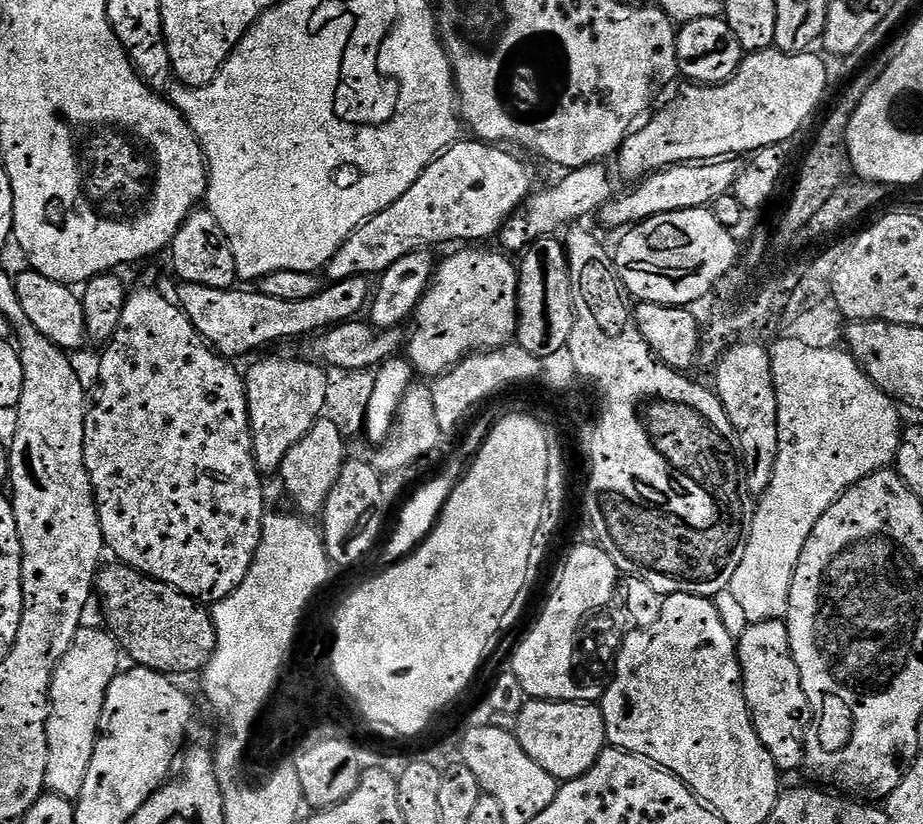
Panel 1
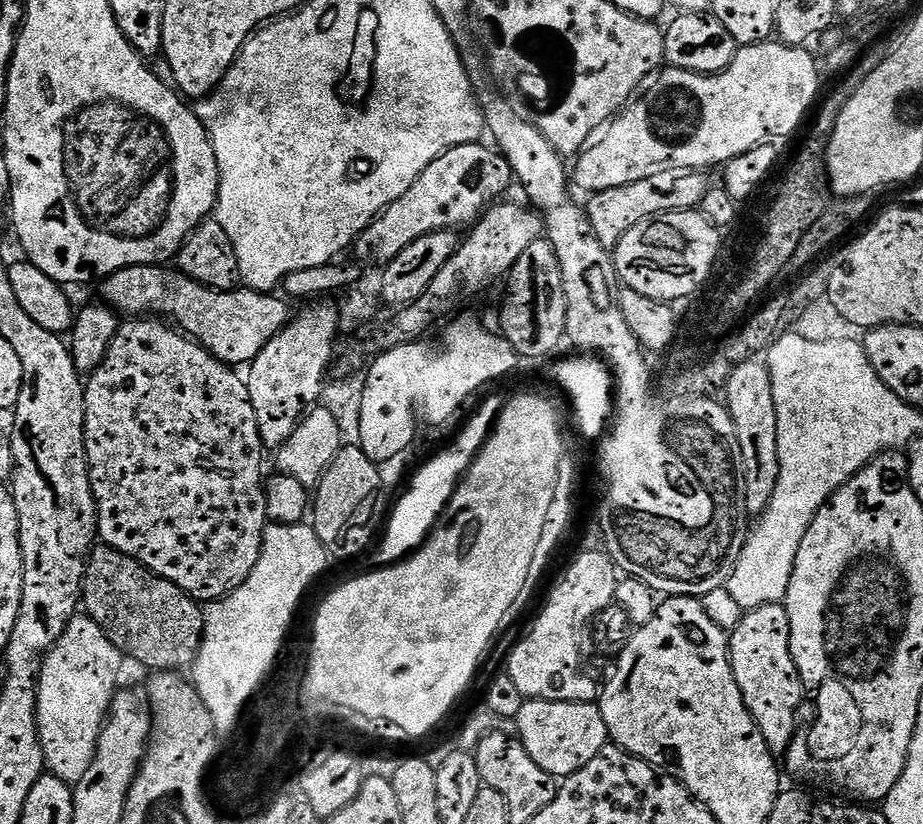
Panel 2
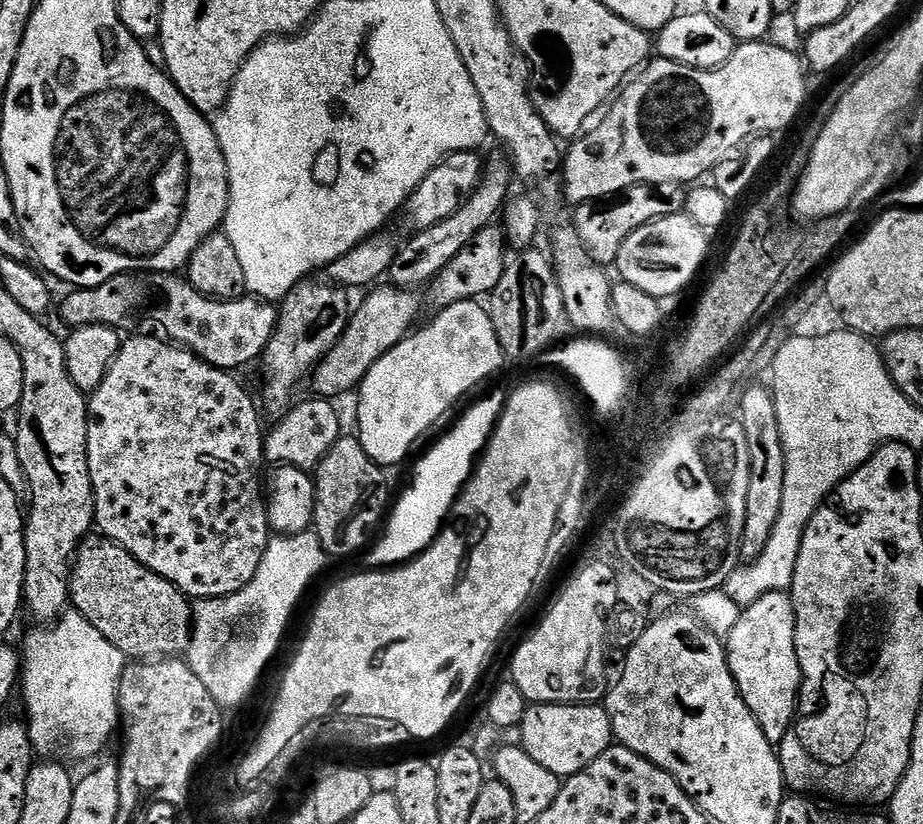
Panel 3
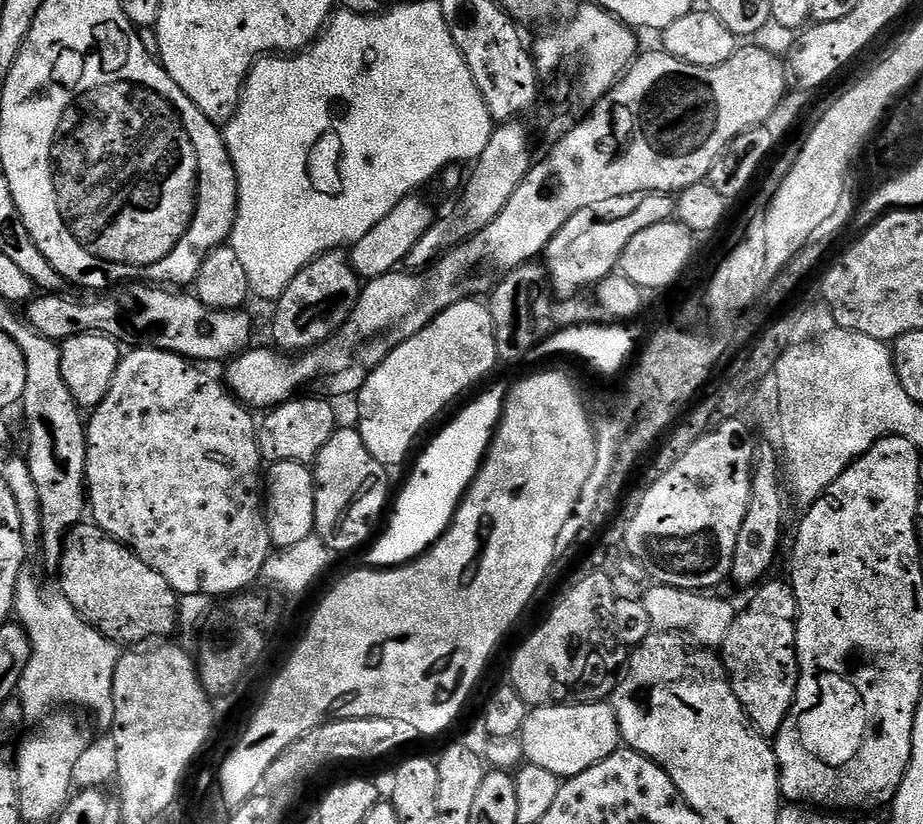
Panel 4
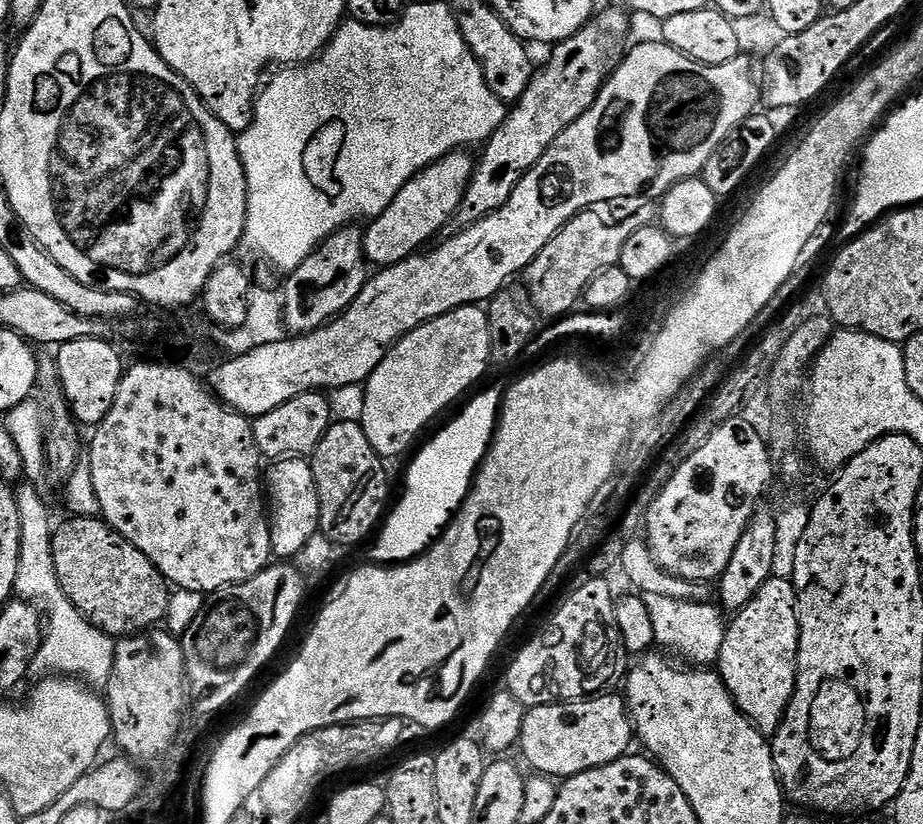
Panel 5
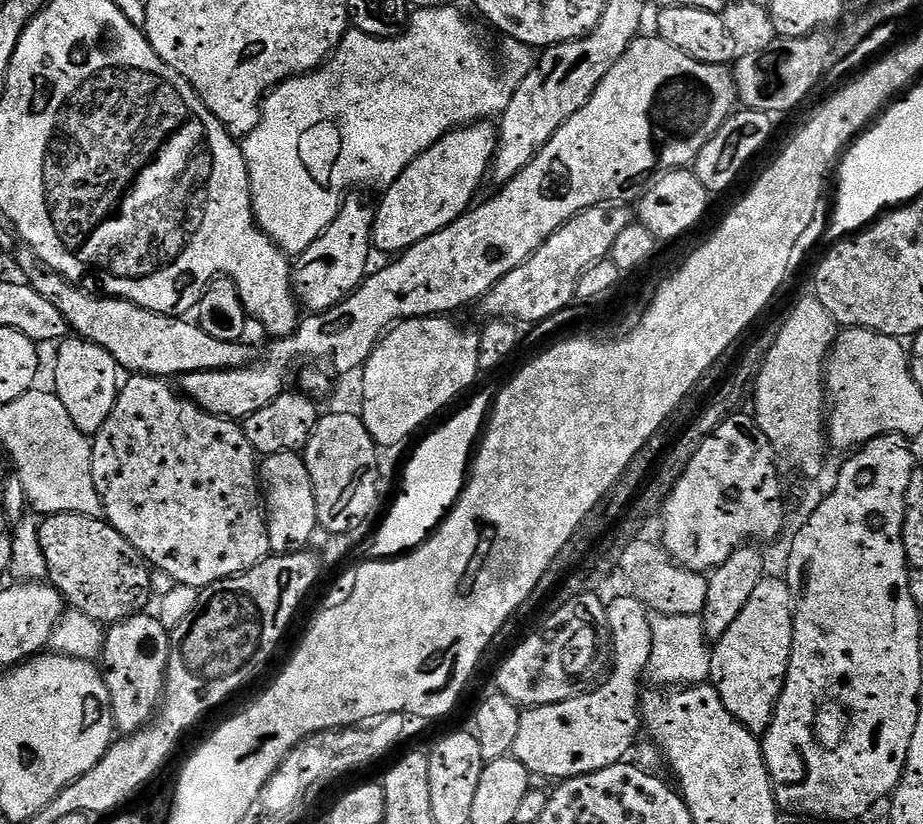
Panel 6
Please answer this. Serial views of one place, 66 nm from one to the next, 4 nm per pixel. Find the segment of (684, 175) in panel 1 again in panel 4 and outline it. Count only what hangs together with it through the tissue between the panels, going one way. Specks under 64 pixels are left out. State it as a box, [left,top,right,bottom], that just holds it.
[542,192,677,300]

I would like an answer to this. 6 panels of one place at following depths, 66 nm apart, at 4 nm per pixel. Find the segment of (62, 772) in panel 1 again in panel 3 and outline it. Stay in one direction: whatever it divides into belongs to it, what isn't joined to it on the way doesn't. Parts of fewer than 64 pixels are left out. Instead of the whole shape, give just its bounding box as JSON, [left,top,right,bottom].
[22,610,126,760]

